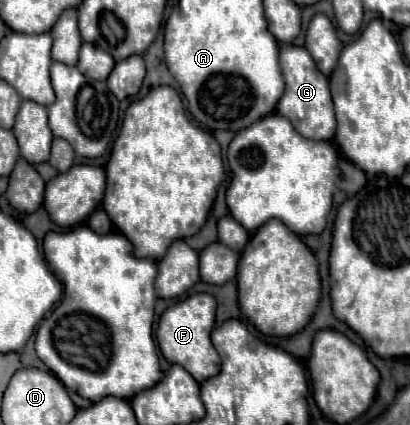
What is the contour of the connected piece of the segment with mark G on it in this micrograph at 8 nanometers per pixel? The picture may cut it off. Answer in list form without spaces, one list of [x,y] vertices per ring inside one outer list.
[[[281,46],[279,62],[285,78],[285,94],[277,104],[277,112],[285,116],[301,136],[309,140],[331,140],[335,136],[335,112],[327,78],[317,70],[313,58],[303,46]]]

